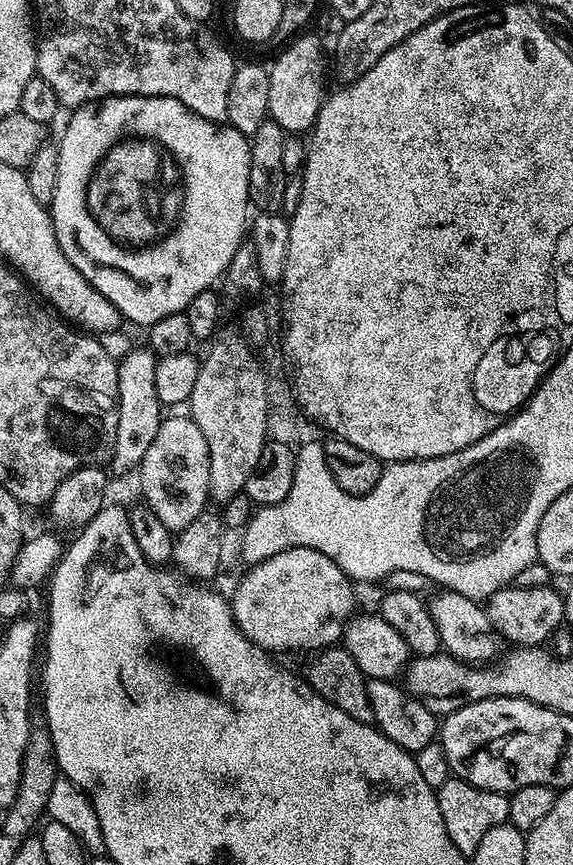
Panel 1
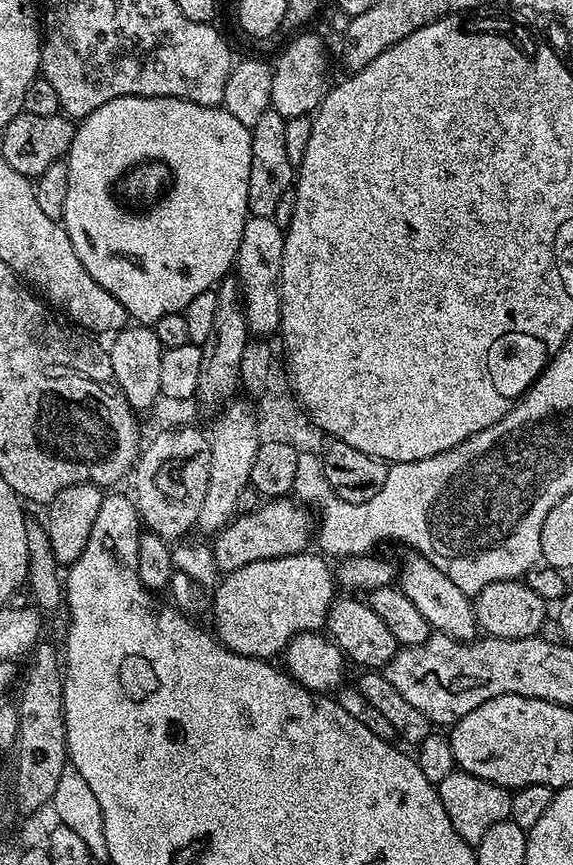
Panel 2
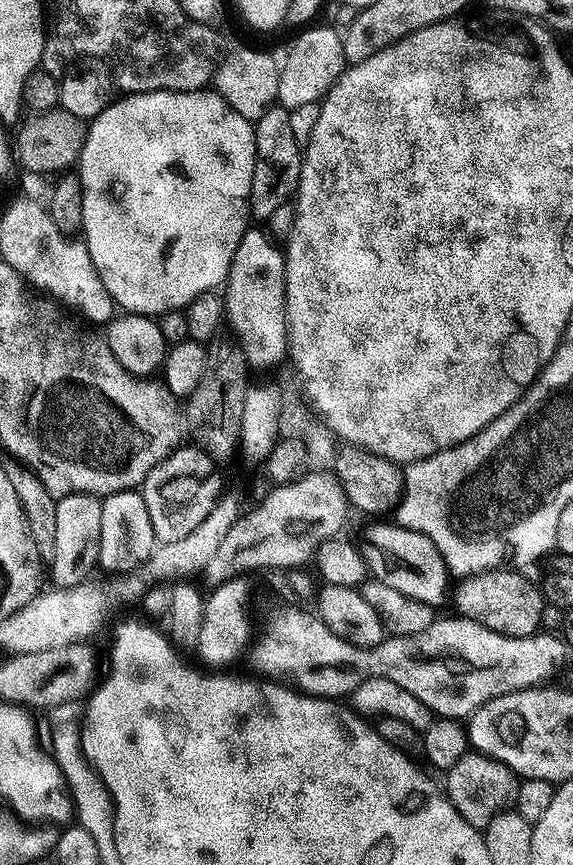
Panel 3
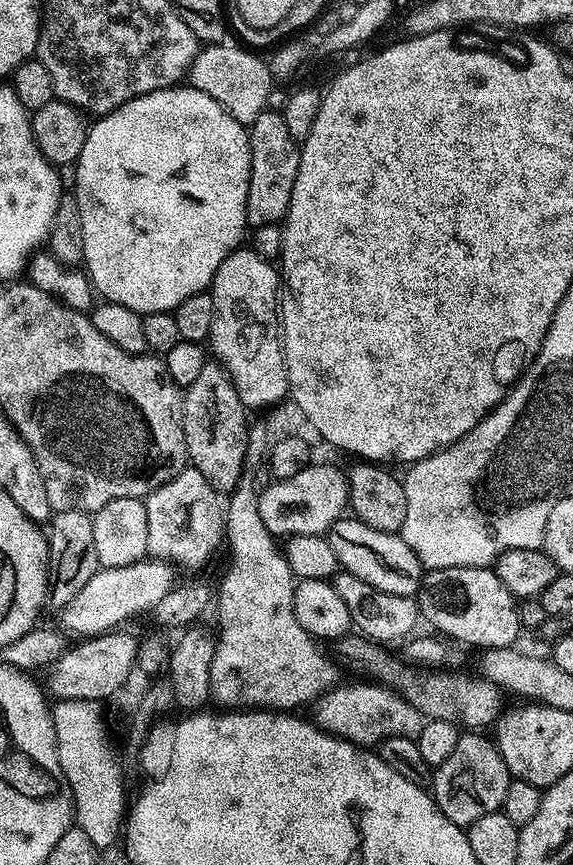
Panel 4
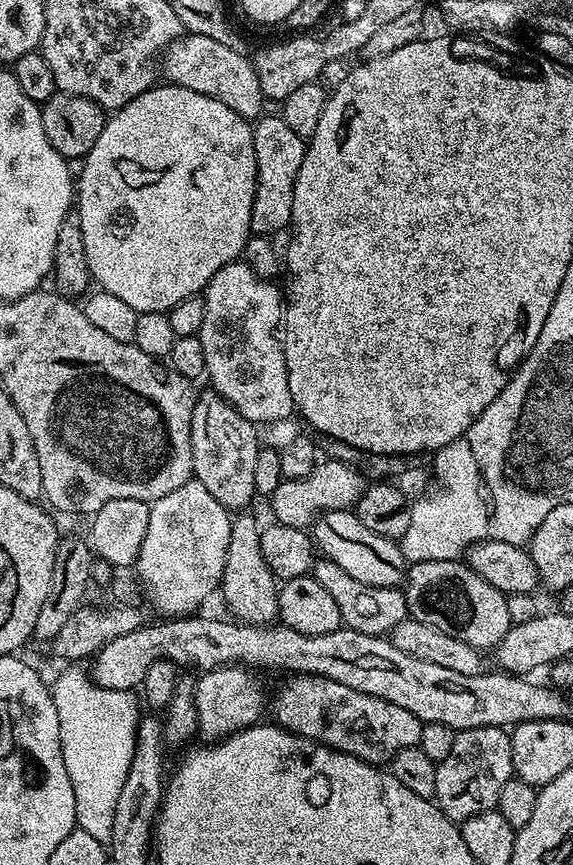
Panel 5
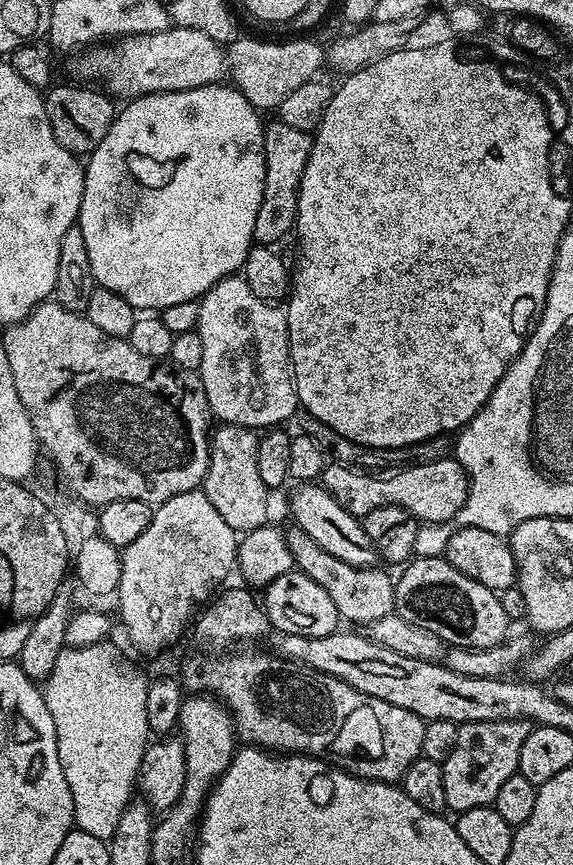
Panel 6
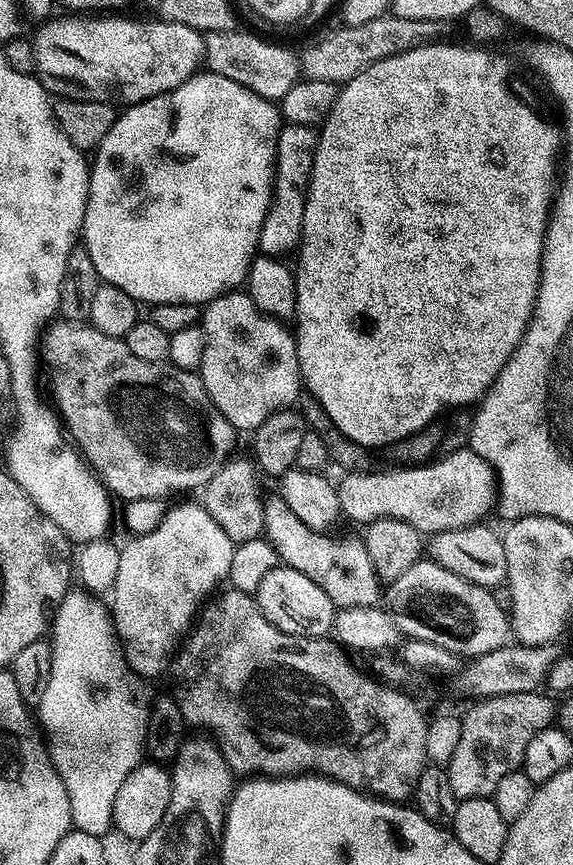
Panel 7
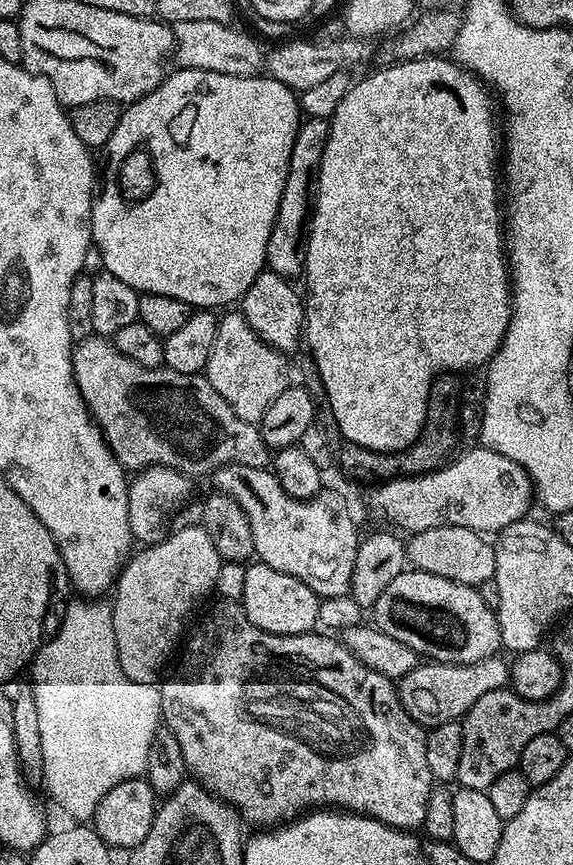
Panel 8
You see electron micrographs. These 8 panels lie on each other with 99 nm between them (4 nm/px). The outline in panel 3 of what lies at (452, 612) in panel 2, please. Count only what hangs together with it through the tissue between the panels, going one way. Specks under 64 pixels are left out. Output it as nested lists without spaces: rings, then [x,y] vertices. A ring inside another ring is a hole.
[[[372,522],[368,528],[368,544],[359,545],[360,559],[364,561],[365,569],[370,573],[371,579],[390,586],[390,590],[399,590],[423,604],[438,606],[444,598],[444,590],[450,581],[450,573],[444,566],[444,560],[438,554],[438,550],[421,532],[412,532],[409,528],[401,528],[395,523],[380,524],[384,522]]]

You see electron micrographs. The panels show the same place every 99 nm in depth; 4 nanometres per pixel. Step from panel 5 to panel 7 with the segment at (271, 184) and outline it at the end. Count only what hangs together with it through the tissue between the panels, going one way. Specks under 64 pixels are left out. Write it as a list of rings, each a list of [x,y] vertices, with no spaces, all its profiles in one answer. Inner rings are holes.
[[[285,123],[281,127],[276,139],[276,177],[272,183],[272,201],[266,210],[266,218],[262,222],[262,234],[260,235],[259,251],[266,256],[277,258],[287,257],[287,252],[295,253],[300,247],[300,235],[302,234],[302,218],[306,214],[306,198],[310,178],[314,170],[314,154],[316,153],[316,142],[318,132],[310,126],[298,126],[297,124]]]

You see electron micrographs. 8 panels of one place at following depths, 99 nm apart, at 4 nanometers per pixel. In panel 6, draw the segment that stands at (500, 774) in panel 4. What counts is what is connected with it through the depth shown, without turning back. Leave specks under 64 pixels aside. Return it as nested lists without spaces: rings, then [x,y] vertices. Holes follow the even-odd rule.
[[[470,720],[458,727],[458,742],[450,750],[444,765],[446,802],[453,813],[491,805],[506,778],[517,775],[522,754],[522,742],[530,731],[526,720]]]

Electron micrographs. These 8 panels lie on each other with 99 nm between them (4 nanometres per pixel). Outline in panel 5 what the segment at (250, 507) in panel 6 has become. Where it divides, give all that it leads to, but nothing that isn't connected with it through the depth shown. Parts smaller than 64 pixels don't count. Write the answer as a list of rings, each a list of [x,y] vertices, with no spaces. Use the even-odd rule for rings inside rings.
[[[215,390],[201,391],[196,398],[194,406],[194,414],[190,426],[191,442],[192,442],[192,474],[194,479],[202,486],[206,486],[206,490],[210,490],[210,494],[214,494],[214,498],[218,498],[220,505],[229,510],[244,510],[252,499],[257,499],[258,493],[254,486],[254,465],[257,462],[258,454],[262,447],[262,441],[256,437],[258,432],[257,425],[251,420],[242,418],[242,414],[238,414],[238,410],[234,410],[234,406],[230,406],[219,396]]]

